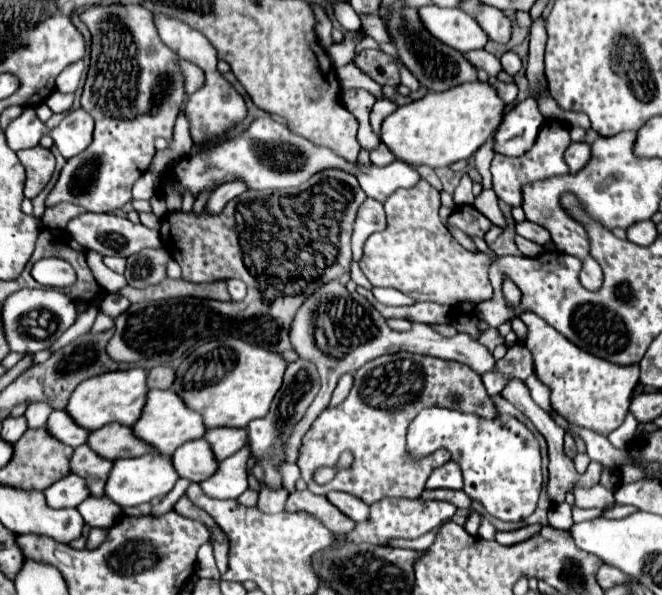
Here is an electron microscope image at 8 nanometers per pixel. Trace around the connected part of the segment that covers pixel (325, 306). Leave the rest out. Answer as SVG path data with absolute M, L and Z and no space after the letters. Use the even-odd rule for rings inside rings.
M330 280L322 288L318 288L314 294L310 294L304 304L298 308L298 312L292 318L290 324L290 342L292 348L306 360L314 362L322 380L322 388L310 408L306 410L304 418L294 426L294 432L290 434L290 440L286 442L286 454L288 462L298 460L298 448L302 442L304 432L312 426L312 422L318 418L322 410L328 408L330 396L338 384L338 378L344 374L354 374L358 368L362 368L366 362L384 356L384 354L396 354L396 352L412 352L412 354L426 354L442 360L456 360L466 366L470 366L474 372L484 374L494 366L492 354L472 336L460 332L454 338L444 338L438 334L430 324L414 322L414 328L408 332L396 332L392 330L386 320L380 316L380 312L360 294L350 294L340 280Z

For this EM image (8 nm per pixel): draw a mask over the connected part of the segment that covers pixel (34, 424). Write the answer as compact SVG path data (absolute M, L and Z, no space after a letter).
M32 402L26 410L26 418L28 418L28 428L42 428L48 420L52 412L52 406L46 402Z

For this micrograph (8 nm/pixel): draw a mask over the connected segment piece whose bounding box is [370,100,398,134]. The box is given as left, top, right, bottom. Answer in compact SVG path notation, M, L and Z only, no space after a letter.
M378 100L370 112L370 126L376 134L380 134L380 126L384 122L386 116L390 116L398 106L394 102L388 102L388 100Z

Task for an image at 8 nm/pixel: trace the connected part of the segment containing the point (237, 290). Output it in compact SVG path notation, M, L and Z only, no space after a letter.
M232 278L232 280L228 280L228 292L234 302L240 302L246 296L246 284L242 284L242 280Z

